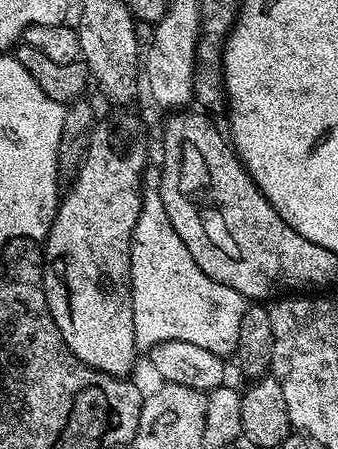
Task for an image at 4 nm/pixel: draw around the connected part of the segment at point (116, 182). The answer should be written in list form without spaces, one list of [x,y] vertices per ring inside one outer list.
[[[118,116],[103,128],[95,127],[86,156],[72,177],[74,185],[59,199],[58,213],[44,241],[42,281],[50,313],[64,342],[80,362],[119,378],[131,375],[140,355],[130,297],[130,248],[134,245],[134,227],[142,216],[142,174],[147,167],[146,140],[136,117]]]

